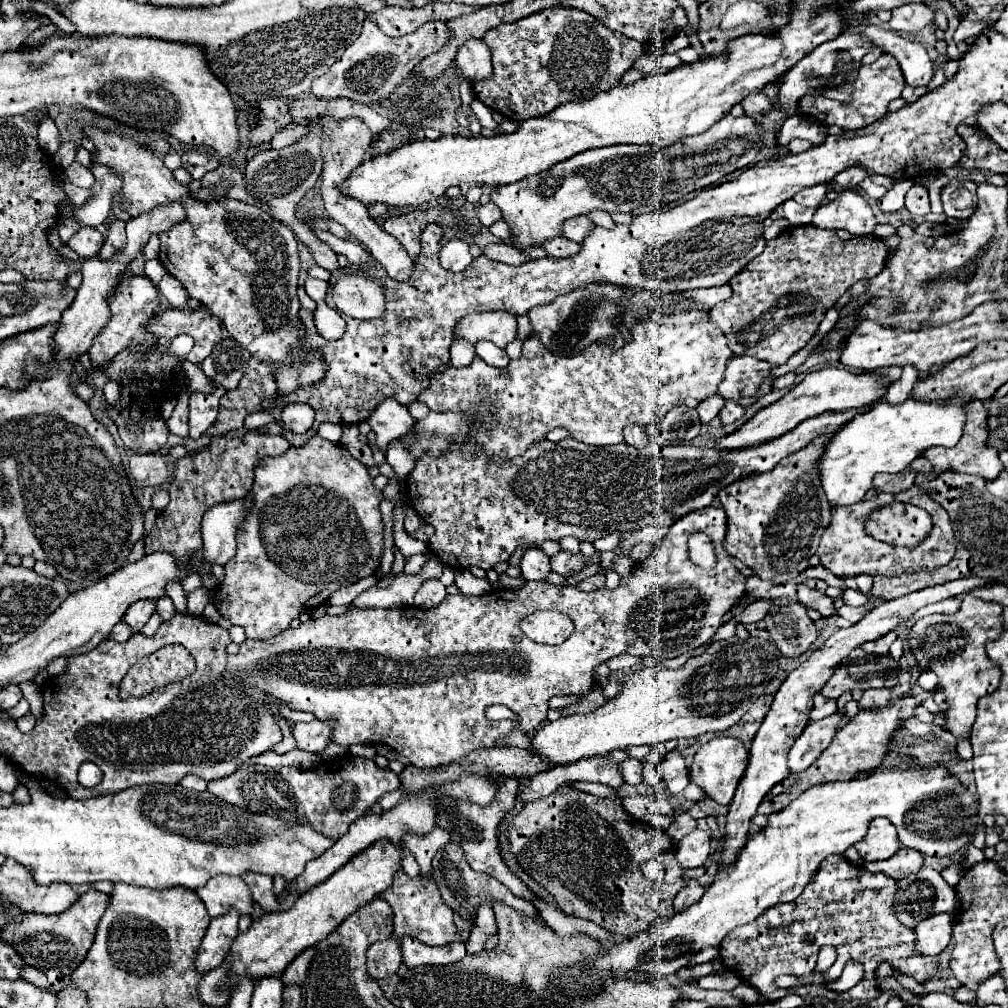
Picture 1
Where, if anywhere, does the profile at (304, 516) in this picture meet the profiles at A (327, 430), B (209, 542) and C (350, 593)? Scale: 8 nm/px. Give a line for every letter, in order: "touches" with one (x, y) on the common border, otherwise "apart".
A: touches (326, 439)
B: touches (239, 529)
C: touches (349, 584)

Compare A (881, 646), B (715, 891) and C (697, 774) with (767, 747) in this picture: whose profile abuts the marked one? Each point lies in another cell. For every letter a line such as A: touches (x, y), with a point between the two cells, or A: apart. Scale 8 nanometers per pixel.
A: touches (877, 638)
B: touches (737, 855)
C: touches (741, 778)

